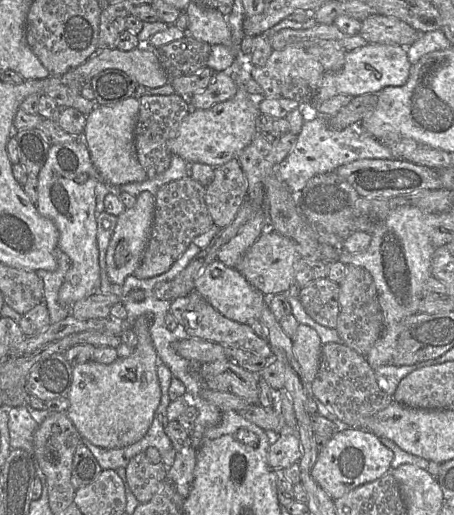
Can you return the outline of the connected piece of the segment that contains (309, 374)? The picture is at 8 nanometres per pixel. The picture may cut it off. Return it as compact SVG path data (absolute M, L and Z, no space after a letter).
M300 324L292 339L293 353L298 361L307 383L311 383L318 372L321 348L320 337L316 330L308 325Z

